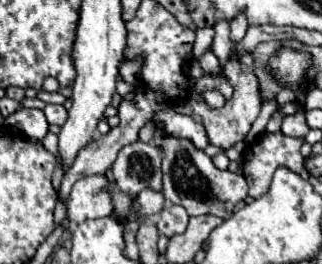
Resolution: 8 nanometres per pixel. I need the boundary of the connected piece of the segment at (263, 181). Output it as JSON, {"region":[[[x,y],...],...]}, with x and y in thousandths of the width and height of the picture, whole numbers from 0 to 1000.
{"region":[[[873,496],[823,504],[792,549],[773,557],[755,610],[755,663],[773,693],[773,739],[798,754],[835,716],[842,670],[860,633],[898,633],[910,648],[941,640],[935,519],[891,519]]]}

